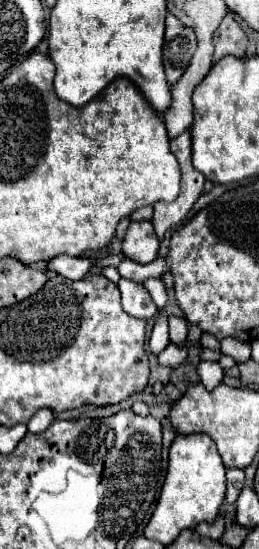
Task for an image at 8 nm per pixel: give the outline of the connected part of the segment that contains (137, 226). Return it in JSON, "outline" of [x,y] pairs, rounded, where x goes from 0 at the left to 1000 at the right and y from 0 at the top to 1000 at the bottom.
{"outline":[[[502,404],[486,430],[479,430],[479,466],[541,477],[541,481],[571,481],[610,468],[618,441],[587,419],[587,404]]]}

